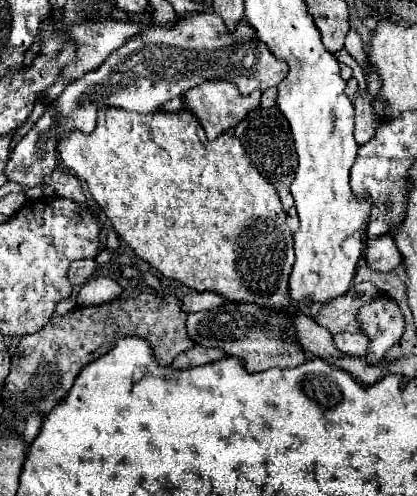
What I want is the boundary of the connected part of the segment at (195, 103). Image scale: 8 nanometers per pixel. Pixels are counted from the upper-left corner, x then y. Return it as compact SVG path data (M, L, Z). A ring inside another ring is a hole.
M204 82L204 84L188 90L184 94L184 98L186 98L186 108L198 116L200 124L206 130L206 136L210 140L214 140L218 134L222 134L226 130L232 130L250 110L258 108L260 90L248 94L248 96L240 96L238 88L234 84L230 84L230 82Z

